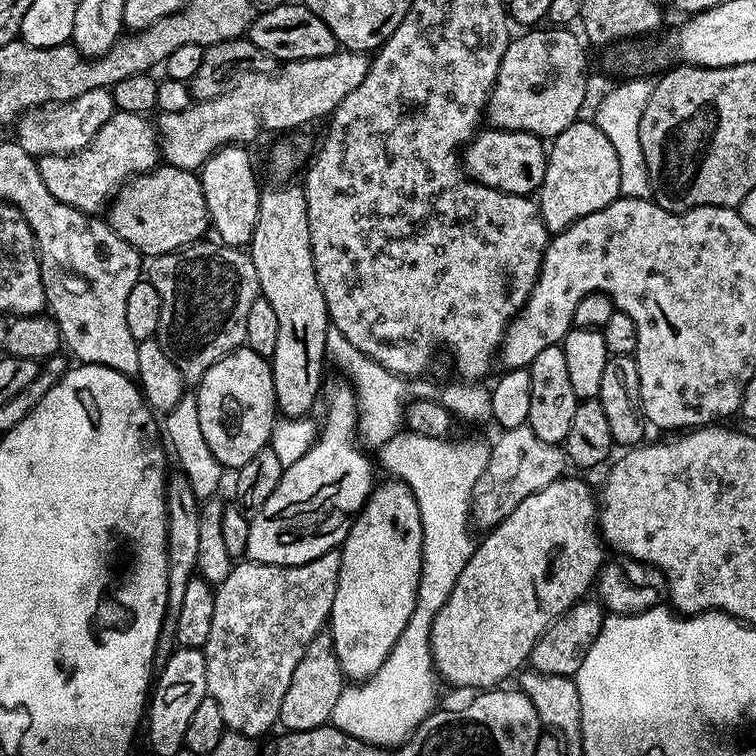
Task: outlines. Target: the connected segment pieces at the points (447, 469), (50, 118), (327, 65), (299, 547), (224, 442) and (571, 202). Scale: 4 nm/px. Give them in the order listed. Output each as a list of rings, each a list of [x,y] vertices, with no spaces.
[[[401,430],[378,449],[378,464],[388,471],[401,484],[408,487],[418,502],[418,514],[422,514],[422,566],[420,567],[420,581],[416,591],[414,610],[410,614],[410,622],[406,622],[406,630],[398,634],[398,642],[390,650],[386,662],[362,686],[345,687],[344,693],[338,698],[334,706],[331,727],[342,730],[354,738],[367,744],[374,744],[378,748],[395,750],[412,737],[412,733],[420,723],[432,712],[437,711],[436,699],[440,696],[441,681],[436,674],[436,667],[432,665],[432,651],[430,650],[430,630],[436,617],[436,609],[441,608],[450,598],[454,586],[458,582],[458,574],[466,570],[466,562],[476,549],[477,541],[472,540],[472,491],[476,483],[486,470],[488,459],[492,453],[480,440],[452,440],[453,438],[426,438],[426,434]]]
[[[107,88],[86,90],[78,98],[57,102],[43,108],[31,108],[14,125],[15,143],[22,146],[37,158],[41,156],[69,156],[71,152],[80,152],[110,122],[112,113],[117,111],[111,91]]]
[[[347,50],[326,54],[326,58],[289,60],[281,63],[275,72],[240,77],[218,98],[194,102],[186,110],[178,110],[178,114],[160,112],[154,123],[160,137],[163,159],[175,168],[198,170],[219,148],[225,148],[228,144],[244,146],[249,143],[247,140],[256,140],[263,132],[288,132],[291,128],[300,128],[303,124],[310,123],[311,120],[323,121],[331,117],[342,98],[354,91],[361,84],[362,78],[366,78],[369,63],[369,57],[365,53]]]
[[[341,383],[329,392],[327,389],[328,409],[314,446],[294,466],[284,469],[274,494],[266,498],[266,506],[251,517],[250,556],[255,563],[298,566],[339,549],[372,493],[374,460],[358,446],[356,394],[350,383]]]
[[[241,346],[235,352],[228,352],[214,366],[206,370],[206,374],[198,382],[194,395],[198,404],[199,425],[210,452],[225,469],[239,470],[258,454],[258,450],[269,447],[272,439],[272,428],[278,419],[276,395],[274,394],[274,378],[272,365],[267,359],[246,346]]]
[[[581,118],[566,126],[566,130],[551,141],[547,153],[548,165],[538,203],[549,233],[566,230],[580,218],[620,199],[618,157],[614,146],[591,119]]]

